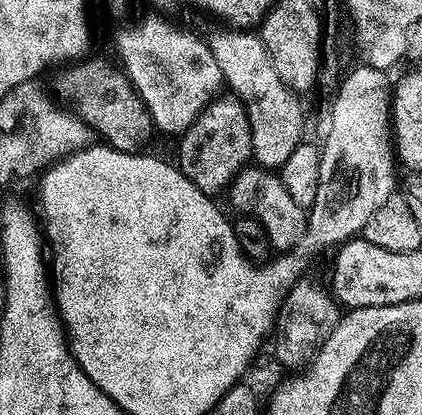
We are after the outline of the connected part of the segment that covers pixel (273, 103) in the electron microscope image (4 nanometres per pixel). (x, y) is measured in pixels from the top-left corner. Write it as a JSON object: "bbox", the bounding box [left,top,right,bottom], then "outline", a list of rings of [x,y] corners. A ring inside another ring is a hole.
{"bbox":[208,31,306,171],"outline":[[[250,31],[226,32],[230,33],[218,33],[209,38],[208,44],[222,72],[223,82],[228,89],[230,85],[229,92],[246,106],[253,160],[267,171],[281,170],[288,155],[304,141],[302,128],[306,125],[306,117],[298,102],[301,101],[299,94],[280,83],[280,75],[276,75],[276,67],[272,67],[272,59],[268,59],[261,36]]]}

